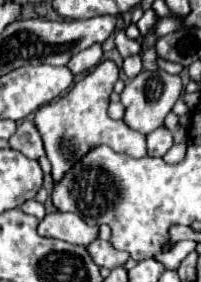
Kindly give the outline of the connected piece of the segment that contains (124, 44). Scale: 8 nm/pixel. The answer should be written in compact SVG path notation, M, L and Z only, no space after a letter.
M119 20L119 26L117 26L117 34L115 34L115 44L117 44L117 50L121 56L129 56L129 54L135 54L139 52L139 40L129 40L125 36L125 28L123 28L123 20Z

